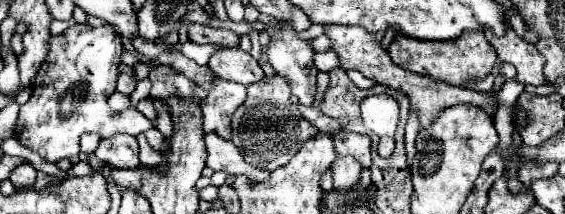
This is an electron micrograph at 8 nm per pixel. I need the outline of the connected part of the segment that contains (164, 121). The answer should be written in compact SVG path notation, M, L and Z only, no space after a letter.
M155 102L155 108L157 108L157 130L163 134L163 136L171 136L173 134L173 124L171 124L171 118L167 114L167 106L161 104L161 102Z

